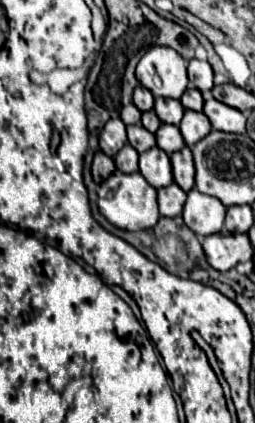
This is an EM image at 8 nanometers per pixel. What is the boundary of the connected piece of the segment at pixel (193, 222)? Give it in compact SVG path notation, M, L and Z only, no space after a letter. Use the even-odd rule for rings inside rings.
M196 188L188 192L188 200L184 204L184 222L200 238L222 232L224 214L226 208L218 198L202 194Z

